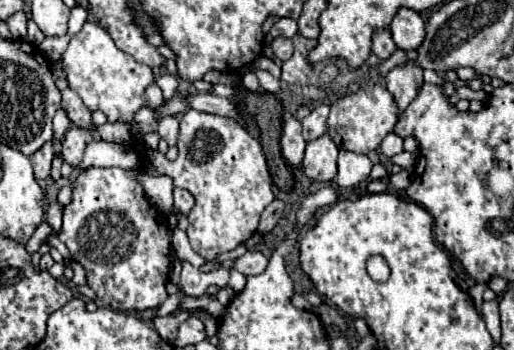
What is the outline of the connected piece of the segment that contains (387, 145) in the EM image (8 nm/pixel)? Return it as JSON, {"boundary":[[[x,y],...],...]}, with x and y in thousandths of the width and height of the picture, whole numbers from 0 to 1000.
{"boundary":[[[761,374],[741,409],[741,437],[749,449],[765,449],[772,437],[784,437],[784,391],[776,391],[768,374]]]}

